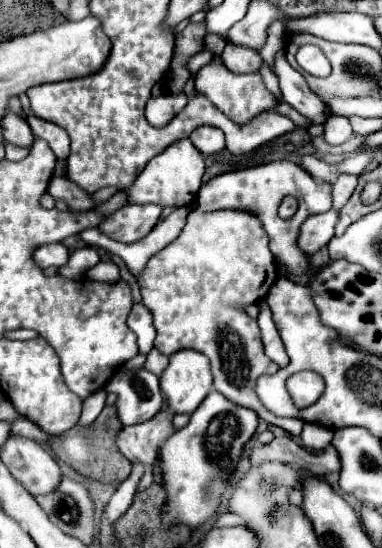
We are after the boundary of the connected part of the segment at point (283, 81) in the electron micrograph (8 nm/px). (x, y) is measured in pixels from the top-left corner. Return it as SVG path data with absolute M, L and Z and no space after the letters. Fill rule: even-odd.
M284 51L276 55L274 67L280 81L282 101L286 101L298 113L308 117L314 125L322 125L326 121L326 105L310 91L306 79L284 61Z

